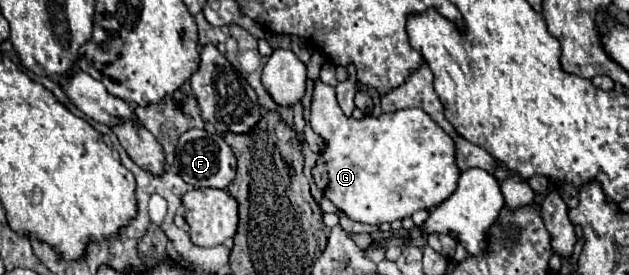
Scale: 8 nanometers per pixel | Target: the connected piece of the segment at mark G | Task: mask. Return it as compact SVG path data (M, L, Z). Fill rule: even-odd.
M315 81L315 95L311 105L311 127L323 137L325 147L313 165L313 179L317 189L349 219L369 225L393 223L395 219L411 217L415 211L433 209L455 193L461 169L457 167L457 153L453 137L441 129L423 109L399 109L381 113L379 117L365 115L361 119L347 117L335 99L335 87Z

